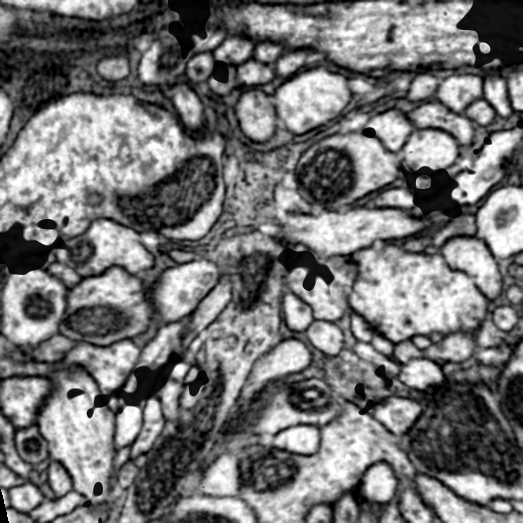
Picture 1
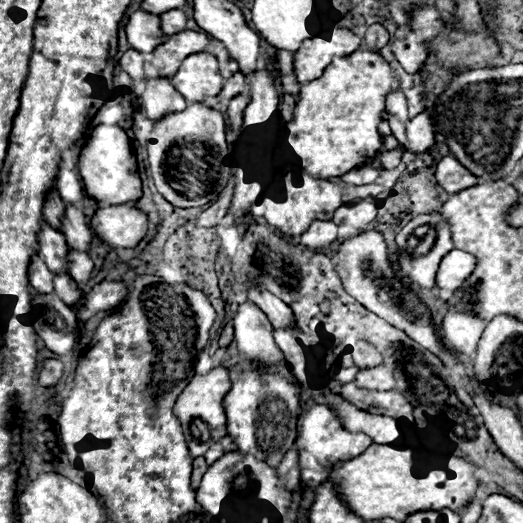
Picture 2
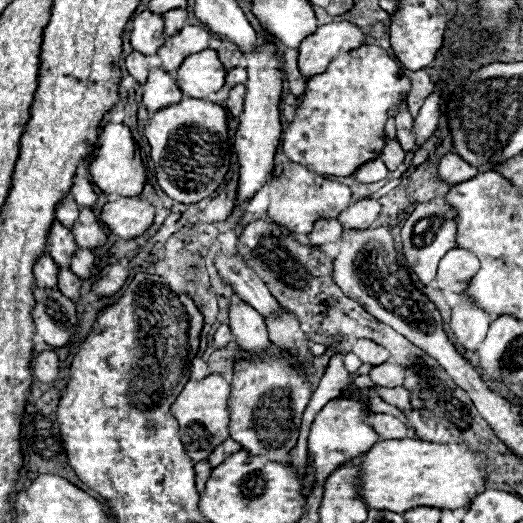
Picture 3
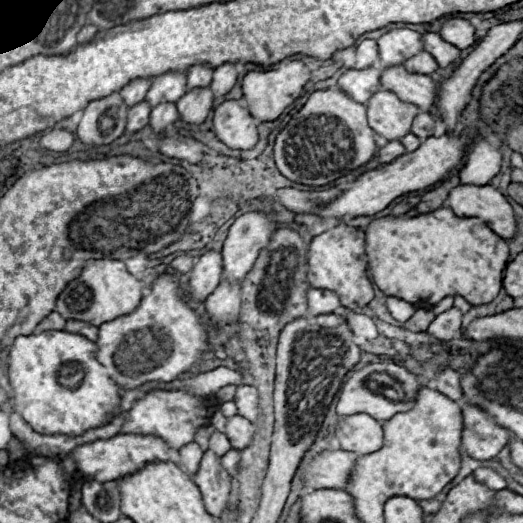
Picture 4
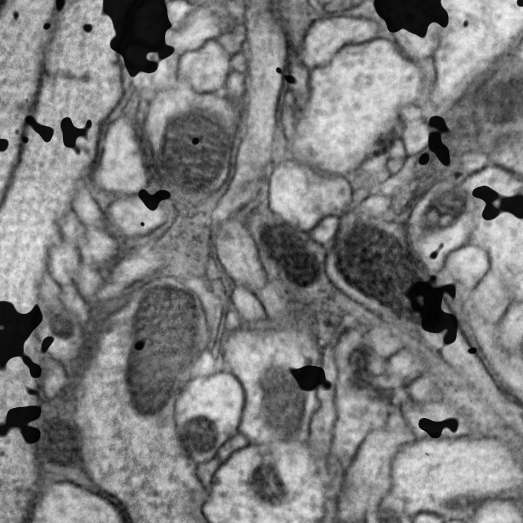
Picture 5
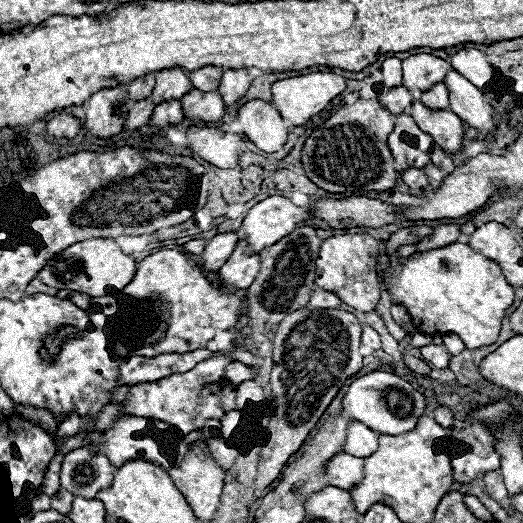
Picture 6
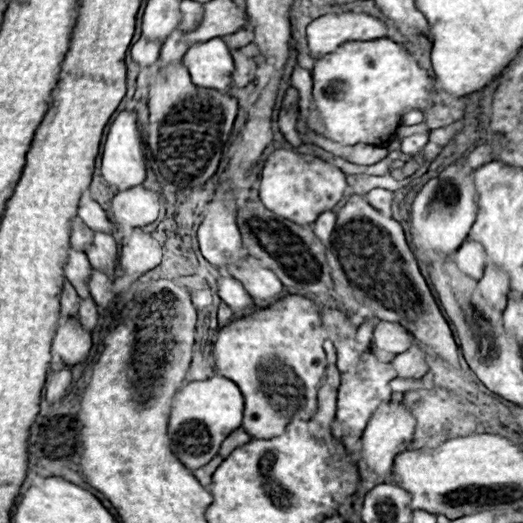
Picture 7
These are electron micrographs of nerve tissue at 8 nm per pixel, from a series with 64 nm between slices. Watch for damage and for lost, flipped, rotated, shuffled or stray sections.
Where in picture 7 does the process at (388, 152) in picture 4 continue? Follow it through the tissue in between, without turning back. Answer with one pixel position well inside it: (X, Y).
(245, 69)

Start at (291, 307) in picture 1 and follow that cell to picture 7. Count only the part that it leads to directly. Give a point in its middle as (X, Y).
(327, 222)

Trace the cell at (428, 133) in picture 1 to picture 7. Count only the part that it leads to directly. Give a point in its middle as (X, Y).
(211, 63)

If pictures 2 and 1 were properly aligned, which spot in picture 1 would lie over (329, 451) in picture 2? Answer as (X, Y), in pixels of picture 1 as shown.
(100, 381)

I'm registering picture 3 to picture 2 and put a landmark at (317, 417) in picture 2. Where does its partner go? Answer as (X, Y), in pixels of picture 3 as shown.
(321, 416)

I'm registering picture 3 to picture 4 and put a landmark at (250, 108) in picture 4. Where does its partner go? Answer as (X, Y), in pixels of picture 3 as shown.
(125, 191)

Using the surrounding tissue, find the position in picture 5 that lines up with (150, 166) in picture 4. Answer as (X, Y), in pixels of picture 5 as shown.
(126, 305)

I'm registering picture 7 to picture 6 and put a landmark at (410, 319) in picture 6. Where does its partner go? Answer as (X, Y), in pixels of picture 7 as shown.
(371, 148)

